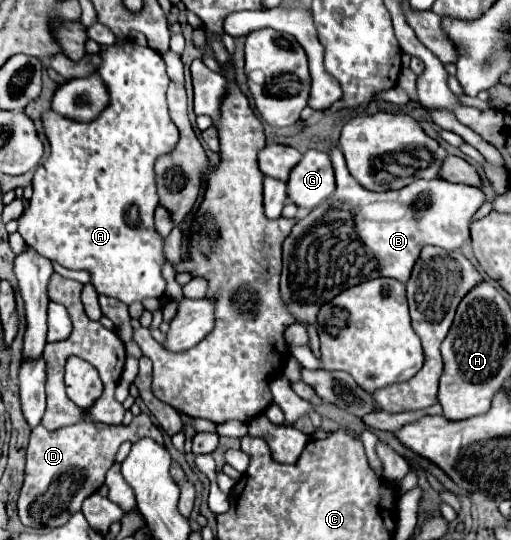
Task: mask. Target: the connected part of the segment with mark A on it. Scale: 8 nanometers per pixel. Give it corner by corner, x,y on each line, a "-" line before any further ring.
126,41
122,47
110,45
102,51
102,65
98,67
98,73
110,91
110,105
100,117
90,123
76,123
56,115
54,111
42,115
52,151
34,173
30,209
26,209
20,217
18,233
50,261
60,263
66,269
90,271
92,285
100,295
132,305
148,297
160,299
166,291
166,279
162,277
162,267
168,261
164,255
166,239
154,227
154,211
160,205
154,163
160,155
174,151
180,135
168,115
166,89
170,79
160,53
132,41

